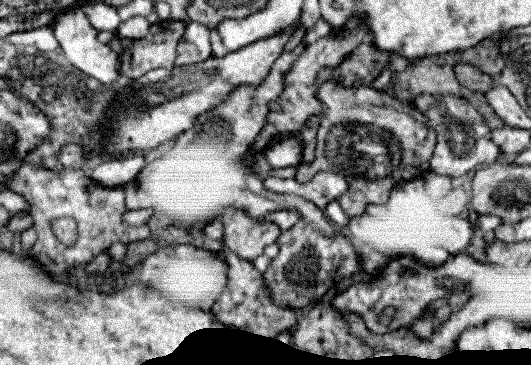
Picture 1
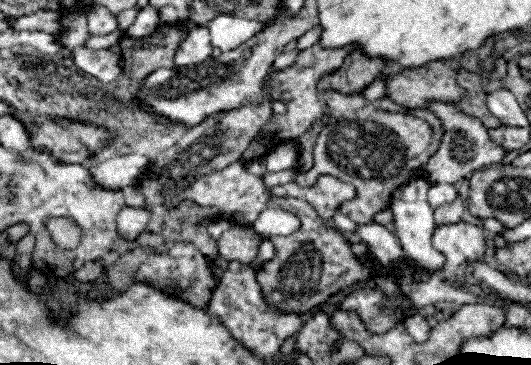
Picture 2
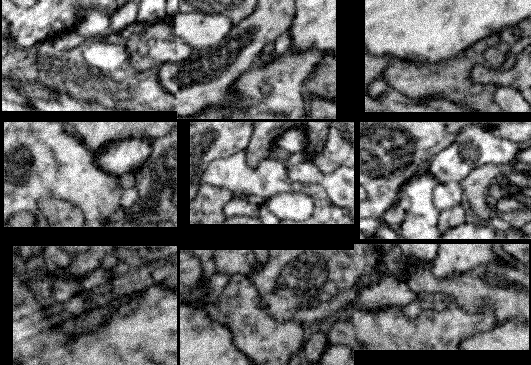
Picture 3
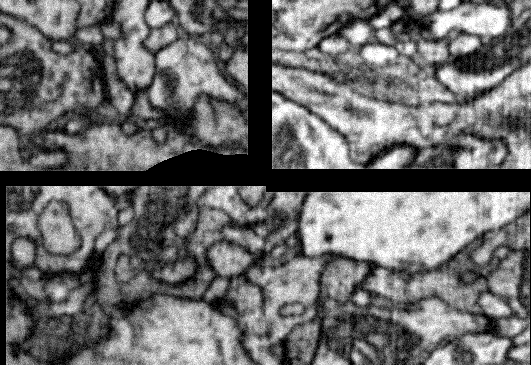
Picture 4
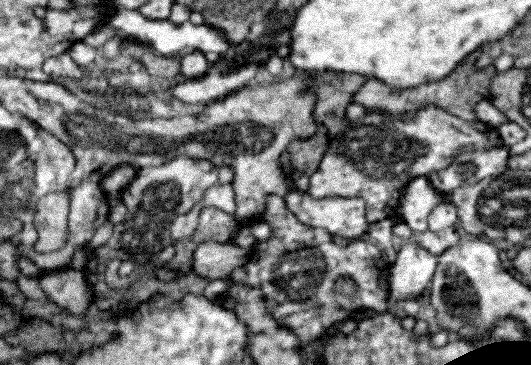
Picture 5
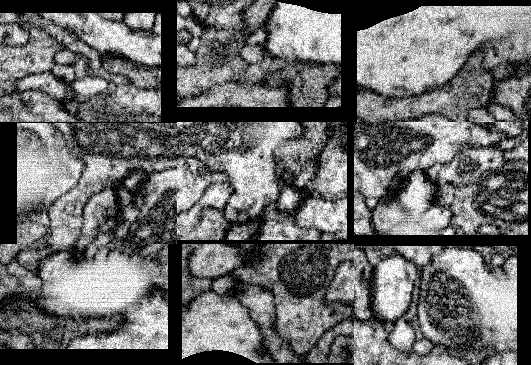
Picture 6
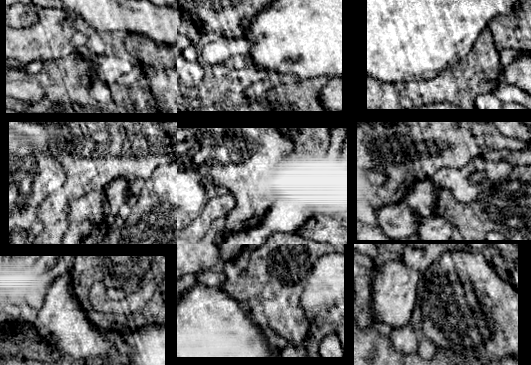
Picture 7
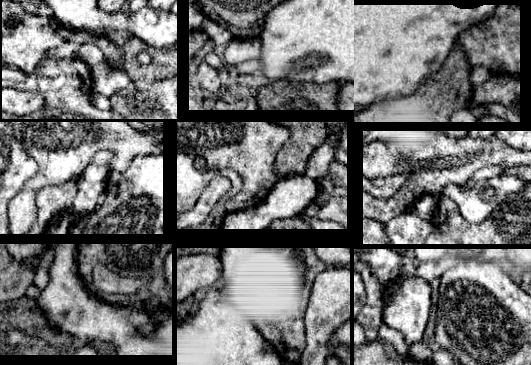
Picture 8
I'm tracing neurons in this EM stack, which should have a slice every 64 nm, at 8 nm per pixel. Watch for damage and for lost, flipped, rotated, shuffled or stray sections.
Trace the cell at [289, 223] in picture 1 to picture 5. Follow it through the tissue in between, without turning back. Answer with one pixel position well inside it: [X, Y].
[260, 229]

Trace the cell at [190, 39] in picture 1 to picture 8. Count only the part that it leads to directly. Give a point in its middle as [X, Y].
[208, 77]

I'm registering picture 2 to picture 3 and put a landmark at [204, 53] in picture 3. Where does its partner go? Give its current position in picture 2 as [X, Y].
[222, 56]

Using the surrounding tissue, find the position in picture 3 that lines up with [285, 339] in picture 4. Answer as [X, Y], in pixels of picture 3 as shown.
[300, 128]

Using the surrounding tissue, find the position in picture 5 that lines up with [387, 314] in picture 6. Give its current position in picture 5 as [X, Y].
[402, 312]

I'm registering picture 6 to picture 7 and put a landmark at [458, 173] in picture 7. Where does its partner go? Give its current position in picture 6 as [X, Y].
[452, 169]

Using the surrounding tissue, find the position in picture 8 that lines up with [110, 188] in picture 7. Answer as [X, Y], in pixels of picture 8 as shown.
[87, 178]

